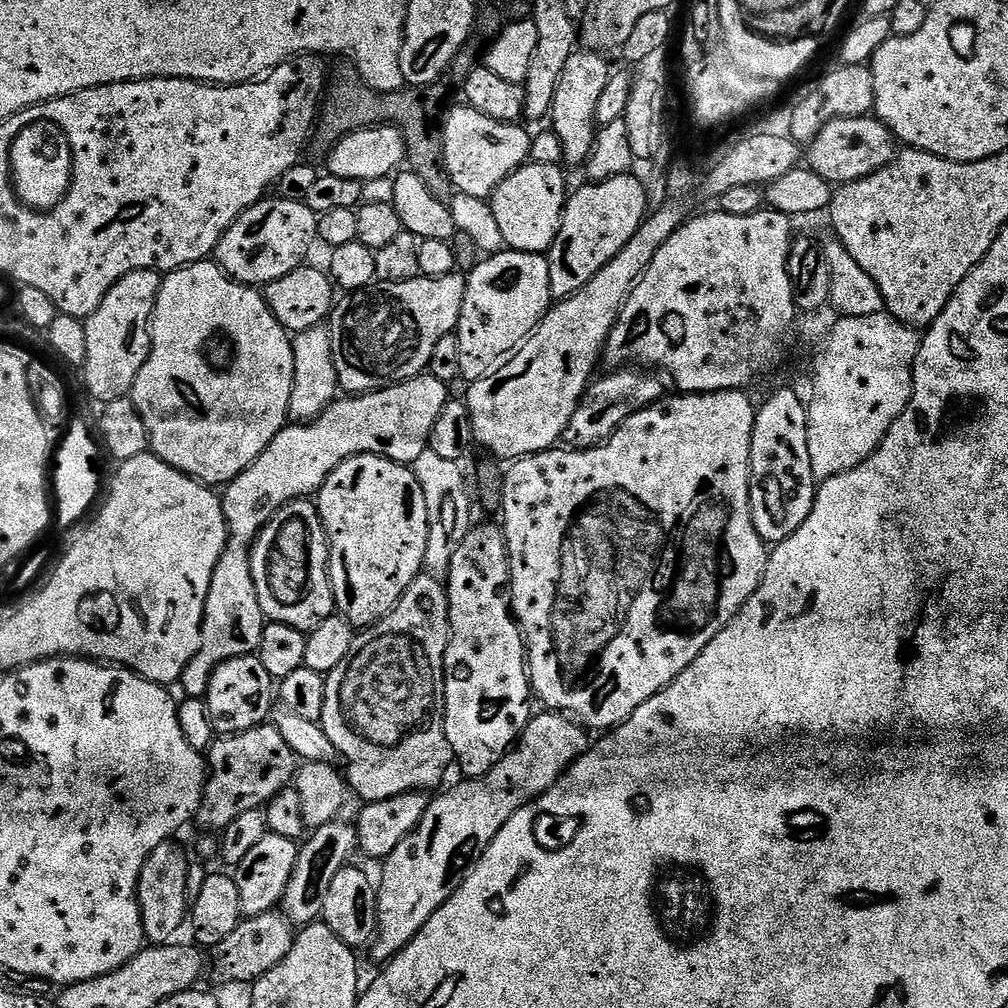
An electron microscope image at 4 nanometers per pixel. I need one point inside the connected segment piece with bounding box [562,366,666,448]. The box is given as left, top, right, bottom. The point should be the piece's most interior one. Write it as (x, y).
(607, 403)

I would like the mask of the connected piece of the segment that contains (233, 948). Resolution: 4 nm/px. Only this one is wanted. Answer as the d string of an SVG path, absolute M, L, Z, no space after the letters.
M279 911L263 912L261 916L241 919L239 926L221 944L214 949L216 955L216 972L225 981L237 980L252 984L262 979L286 954L290 954L294 939L293 925Z

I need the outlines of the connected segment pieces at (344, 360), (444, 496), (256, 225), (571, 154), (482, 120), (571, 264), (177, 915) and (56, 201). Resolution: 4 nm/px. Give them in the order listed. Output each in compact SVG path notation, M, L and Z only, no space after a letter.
M453 274L450 276L417 276L415 280L406 282L390 282L382 284L373 283L371 286L360 289L345 295L344 301L339 301L338 306L333 307L330 317L330 331L332 334L332 349L334 350L334 366L338 374L340 388L348 394L359 394L362 392L375 392L377 388L387 388L389 384L401 384L404 380L411 380L413 376L419 376L427 369L430 362L430 354L434 354L434 346L438 346L438 338L446 338L453 335L456 330L456 323L460 320L462 314L462 302L464 301L464 290L466 280L463 275Z
M430 446L411 464L412 473L418 478L418 486L422 486L422 494L426 494L426 514L428 515L428 545L424 568L437 578L447 577L450 562L458 546L466 538L470 521L468 521L468 496L470 500L470 480L464 477L461 461L442 458L434 454Z
M262 199L245 210L232 223L230 230L226 230L226 234L220 239L220 245L216 247L214 259L225 274L240 284L263 286L278 278L286 278L286 274L290 274L307 261L304 259L311 254L312 243L317 243L317 219L316 213L310 211L302 200Z
M577 50L572 53L570 62L566 62L562 78L558 78L558 90L554 94L550 113L550 121L552 120L550 128L558 134L558 138L562 138L565 165L583 166L588 161L588 155L596 141L598 125L595 110L610 75L610 68L604 60L607 59L601 53Z
M467 106L450 109L448 117L443 117L442 120L442 135L444 138L444 169L448 171L453 189L462 194L470 194L470 198L488 200L497 186L506 182L510 174L514 174L514 170L529 163L533 133L520 127L519 123L507 124L498 122L494 118L486 118L486 114Z
M639 175L615 176L585 185L569 195L560 219L560 229L546 253L550 286L556 298L572 296L582 290L582 286L586 286L586 282L606 266L606 262L613 260L628 245L649 215L646 190Z
M168 841L150 854L140 875L137 900L143 920L145 939L151 945L171 943L188 916L190 901L186 888L189 859L176 842Z
M43 120L31 123L11 144L13 187L25 207L36 211L51 211L64 200L72 184L72 148L63 130Z

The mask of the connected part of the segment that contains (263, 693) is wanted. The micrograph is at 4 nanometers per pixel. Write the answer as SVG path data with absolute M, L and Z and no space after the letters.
M259 655L239 656L222 662L212 672L206 693L208 718L217 733L227 736L263 725L274 703L274 677L262 666Z

